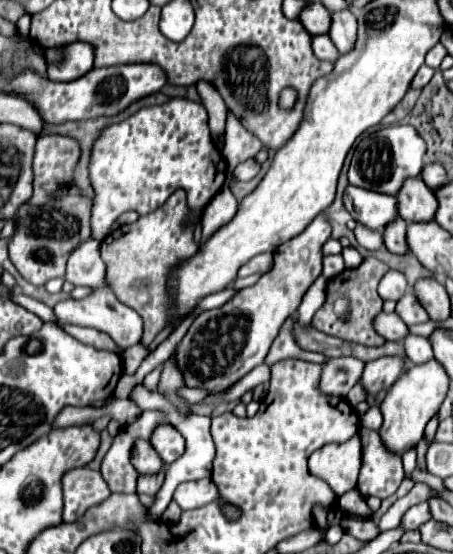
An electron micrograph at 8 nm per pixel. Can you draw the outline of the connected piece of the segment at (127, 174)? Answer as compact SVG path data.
M186 98L140 108L130 118L102 128L90 152L88 172L96 192L92 212L92 238L96 240L106 236L120 214L130 210L140 216L150 214L176 188L188 192L188 210L200 218L204 206L226 182L226 162L210 135L208 112Z

